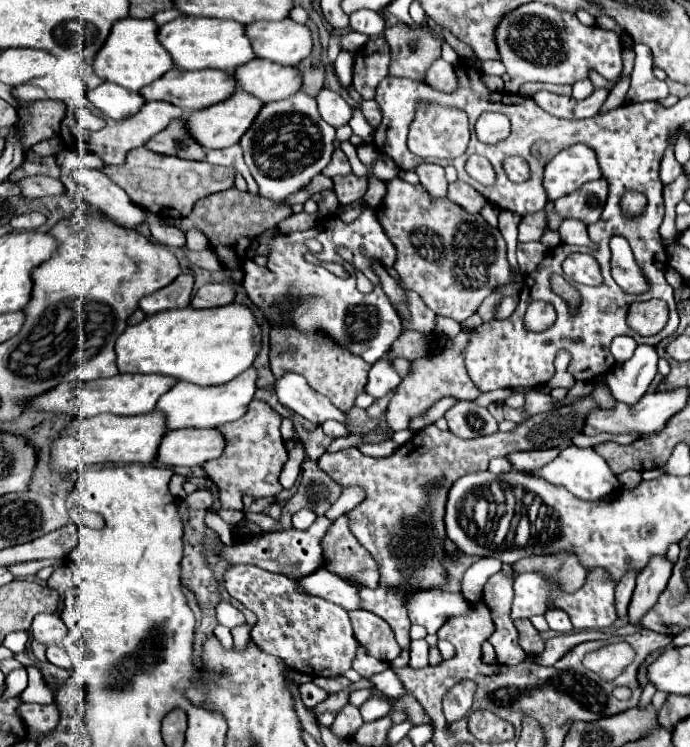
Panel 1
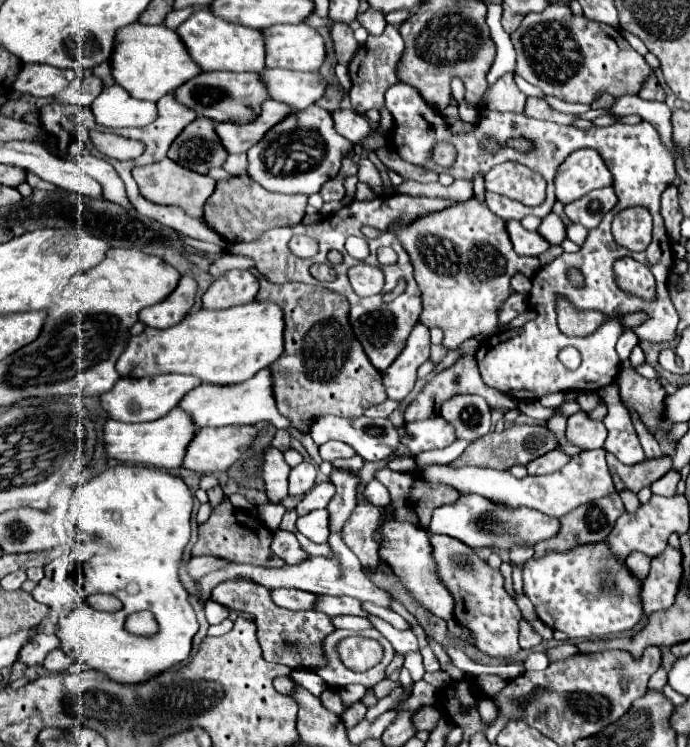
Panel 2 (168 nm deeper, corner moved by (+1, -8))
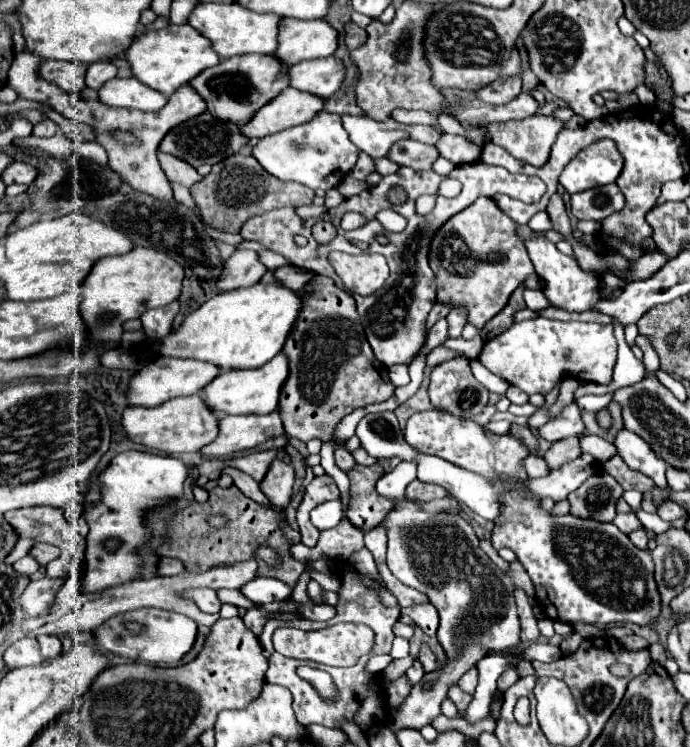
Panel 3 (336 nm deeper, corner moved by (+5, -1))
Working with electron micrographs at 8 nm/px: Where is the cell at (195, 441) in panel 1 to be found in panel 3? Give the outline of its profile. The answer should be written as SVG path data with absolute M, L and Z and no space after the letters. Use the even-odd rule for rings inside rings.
M278 412L266 416L224 416L218 420L218 428L218 436L200 450L202 456L228 458L234 452L250 450L284 434Z

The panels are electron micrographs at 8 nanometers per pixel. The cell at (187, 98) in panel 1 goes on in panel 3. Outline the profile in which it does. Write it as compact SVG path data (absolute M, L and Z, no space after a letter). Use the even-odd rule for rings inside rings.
M250 54L250 56L234 56L222 60L220 64L202 70L190 86L204 98L210 114L222 122L234 122L238 126L246 124L264 104L268 104L278 92L288 86L288 68L278 64L274 56Z

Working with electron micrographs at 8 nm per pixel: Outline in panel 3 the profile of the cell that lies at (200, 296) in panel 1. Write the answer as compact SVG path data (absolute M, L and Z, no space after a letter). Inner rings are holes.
M236 250L224 262L216 286L220 292L248 288L258 284L264 274L266 274L266 266L258 260L258 254L254 250Z

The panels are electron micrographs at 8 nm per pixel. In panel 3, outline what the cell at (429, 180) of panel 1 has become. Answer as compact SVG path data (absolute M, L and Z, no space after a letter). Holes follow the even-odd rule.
M400 140L388 152L388 158L392 162L396 162L398 166L410 166L414 170L432 170L432 164L438 156L440 154L434 146L414 140Z

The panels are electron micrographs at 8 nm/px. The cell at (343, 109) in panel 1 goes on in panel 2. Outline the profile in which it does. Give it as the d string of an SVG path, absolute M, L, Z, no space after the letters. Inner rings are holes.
M352 109L334 111L332 117L334 117L334 127L336 127L336 131L338 131L340 135L344 135L346 139L350 139L354 145L360 145L360 147L362 147L362 141L364 141L368 135L372 135L372 133L378 131L378 129L374 129L374 127L370 125L370 121L368 121L364 115L356 113L356 111L352 111Z

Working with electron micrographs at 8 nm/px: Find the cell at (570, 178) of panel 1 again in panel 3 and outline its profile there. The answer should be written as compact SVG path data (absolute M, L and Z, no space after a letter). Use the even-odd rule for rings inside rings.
M596 140L580 150L562 170L560 184L568 194L612 184L622 170L622 156L612 140Z

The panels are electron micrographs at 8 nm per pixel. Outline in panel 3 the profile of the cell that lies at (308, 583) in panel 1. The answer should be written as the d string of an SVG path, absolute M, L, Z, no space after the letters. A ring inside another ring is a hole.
M256 578L250 584L244 584L240 590L246 592L246 596L254 600L254 604L268 604L268 602L286 600L292 596L292 586L276 578Z

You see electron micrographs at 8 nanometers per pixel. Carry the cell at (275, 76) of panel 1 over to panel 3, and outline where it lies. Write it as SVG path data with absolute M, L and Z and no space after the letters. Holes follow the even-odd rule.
M334 56L330 58L318 58L318 60L306 60L300 64L294 64L288 72L290 86L314 96L328 98L332 96L342 80L344 80L344 66Z

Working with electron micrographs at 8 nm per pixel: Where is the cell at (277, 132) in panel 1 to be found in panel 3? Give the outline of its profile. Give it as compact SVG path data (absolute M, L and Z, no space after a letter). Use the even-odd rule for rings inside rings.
M322 110L314 116L314 120L306 124L298 124L282 132L260 138L260 142L252 148L252 156L266 172L270 172L282 182L298 182L312 190L316 188L330 190L354 166L358 148L350 142L346 130L342 128L340 116Z

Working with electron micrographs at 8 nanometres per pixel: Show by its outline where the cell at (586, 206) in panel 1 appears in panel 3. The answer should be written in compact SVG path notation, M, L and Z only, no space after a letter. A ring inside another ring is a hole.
M606 184L600 188L590 188L574 194L570 204L572 204L572 214L578 220L600 222L602 218L624 206L624 196L616 184Z

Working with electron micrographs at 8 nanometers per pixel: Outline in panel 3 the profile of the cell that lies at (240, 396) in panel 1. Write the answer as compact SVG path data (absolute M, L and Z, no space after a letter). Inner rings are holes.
M278 354L270 362L254 370L228 370L220 372L212 382L202 390L202 400L210 412L226 414L270 414L278 408L280 388L288 376L288 360Z

